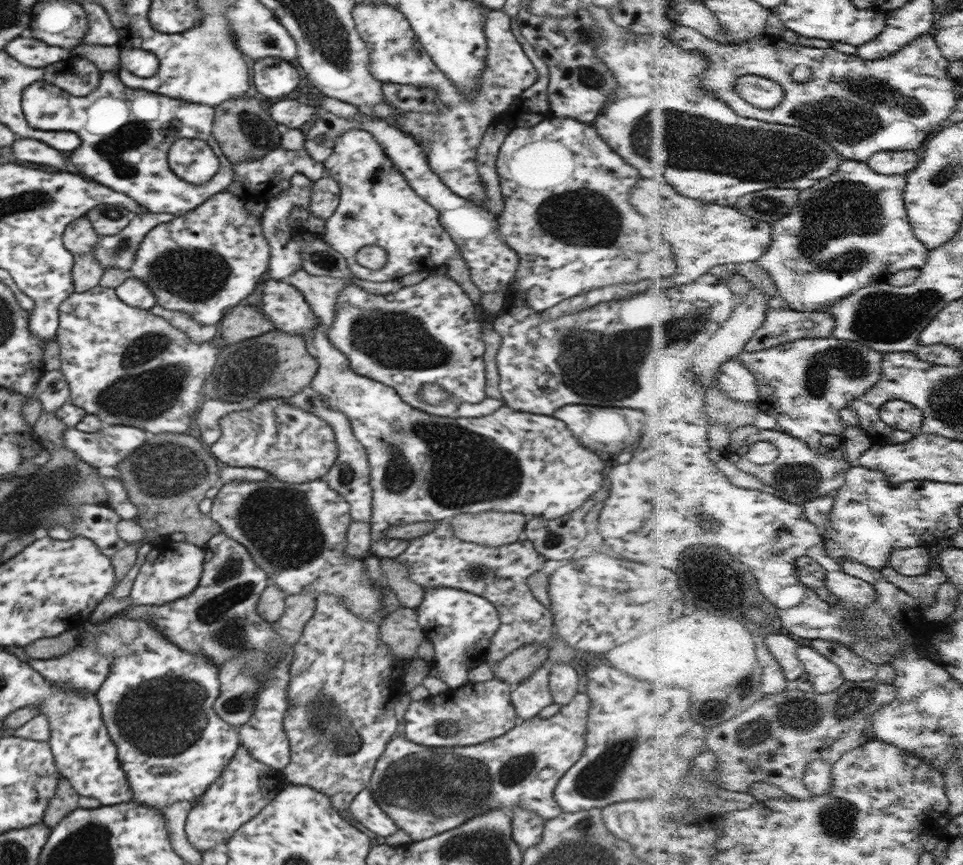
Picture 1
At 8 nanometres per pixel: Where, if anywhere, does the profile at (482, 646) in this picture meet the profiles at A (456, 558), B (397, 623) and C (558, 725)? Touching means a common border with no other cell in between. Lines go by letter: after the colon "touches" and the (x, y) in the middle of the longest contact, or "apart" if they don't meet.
A: touches (484, 599)
B: touches (417, 622)
C: apart

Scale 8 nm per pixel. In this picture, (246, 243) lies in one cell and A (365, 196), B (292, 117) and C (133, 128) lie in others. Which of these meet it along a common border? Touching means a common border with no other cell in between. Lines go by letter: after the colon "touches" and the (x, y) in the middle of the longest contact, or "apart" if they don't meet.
A: apart
B: apart
C: touches (199, 205)

